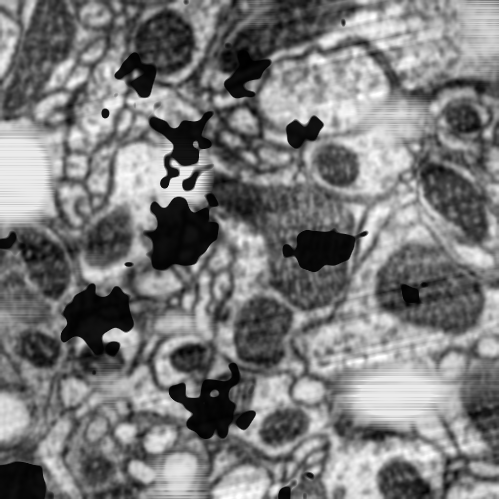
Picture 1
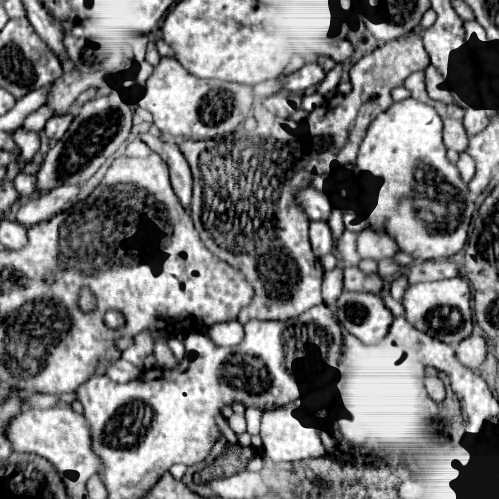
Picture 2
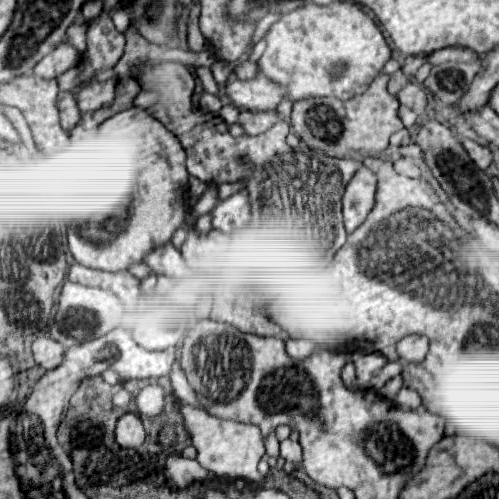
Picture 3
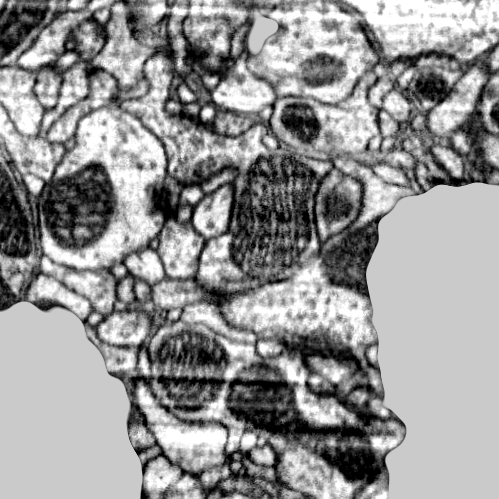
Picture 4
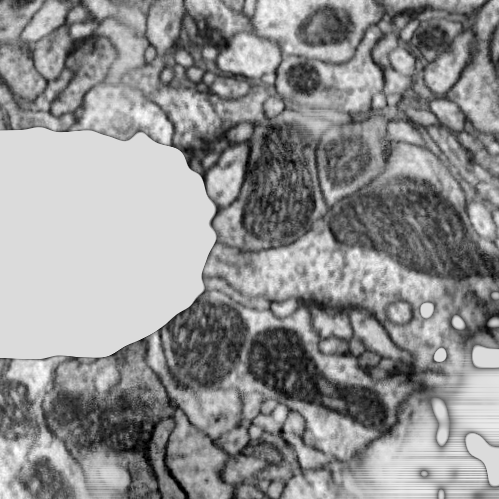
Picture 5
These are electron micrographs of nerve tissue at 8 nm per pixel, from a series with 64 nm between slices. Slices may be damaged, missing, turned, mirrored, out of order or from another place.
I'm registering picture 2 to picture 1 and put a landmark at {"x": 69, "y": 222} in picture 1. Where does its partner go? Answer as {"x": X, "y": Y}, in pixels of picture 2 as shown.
{"x": 477, "y": 184}

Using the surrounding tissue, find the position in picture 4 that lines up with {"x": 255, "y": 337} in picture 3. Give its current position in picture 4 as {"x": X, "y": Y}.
{"x": 227, "y": 338}

